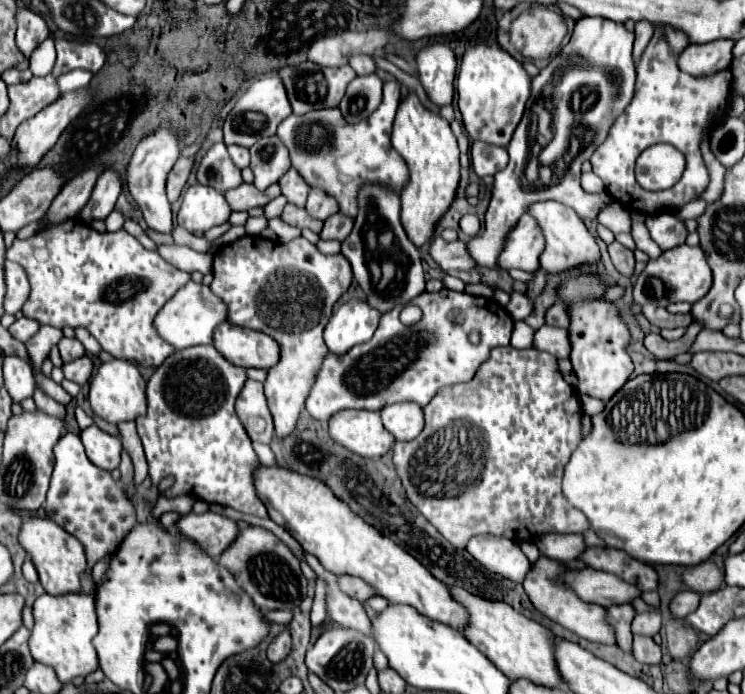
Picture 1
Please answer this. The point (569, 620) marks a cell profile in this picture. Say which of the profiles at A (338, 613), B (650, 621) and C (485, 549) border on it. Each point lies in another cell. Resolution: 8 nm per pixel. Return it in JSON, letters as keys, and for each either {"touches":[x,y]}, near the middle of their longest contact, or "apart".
{"A":"apart","B":"apart","C":{"touches":[527,573]}}

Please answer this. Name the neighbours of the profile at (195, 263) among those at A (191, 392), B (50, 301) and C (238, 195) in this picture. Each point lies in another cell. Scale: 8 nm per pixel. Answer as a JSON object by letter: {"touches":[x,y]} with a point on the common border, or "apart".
{"A":"apart","B":{"touches":[171,263]},"C":"apart"}

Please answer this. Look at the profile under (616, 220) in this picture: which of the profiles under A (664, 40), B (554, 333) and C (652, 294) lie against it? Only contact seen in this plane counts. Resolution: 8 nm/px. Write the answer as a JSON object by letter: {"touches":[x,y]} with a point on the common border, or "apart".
{"A":{"touches":[621,205]},"B":"apart","C":"apart"}

